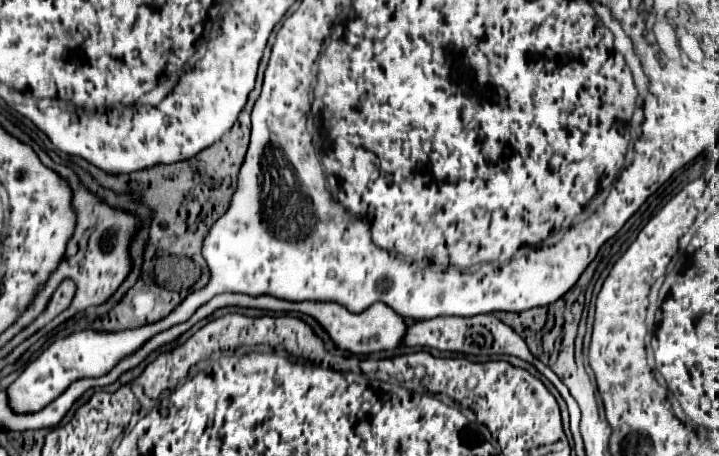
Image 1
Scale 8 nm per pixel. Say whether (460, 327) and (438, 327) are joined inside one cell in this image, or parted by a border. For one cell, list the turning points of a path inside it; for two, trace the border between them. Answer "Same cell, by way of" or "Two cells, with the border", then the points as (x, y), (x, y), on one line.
Same cell, by way of (450, 323)

